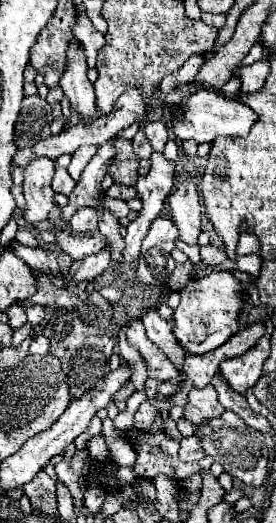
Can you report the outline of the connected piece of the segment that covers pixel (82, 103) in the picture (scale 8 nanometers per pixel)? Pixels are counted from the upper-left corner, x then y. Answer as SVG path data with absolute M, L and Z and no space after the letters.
M70 42L68 44L68 56L66 56L66 70L60 80L60 86L64 90L64 96L70 100L72 108L84 116L94 118L96 116L96 98L94 98L94 86L86 76L86 52L82 42Z

